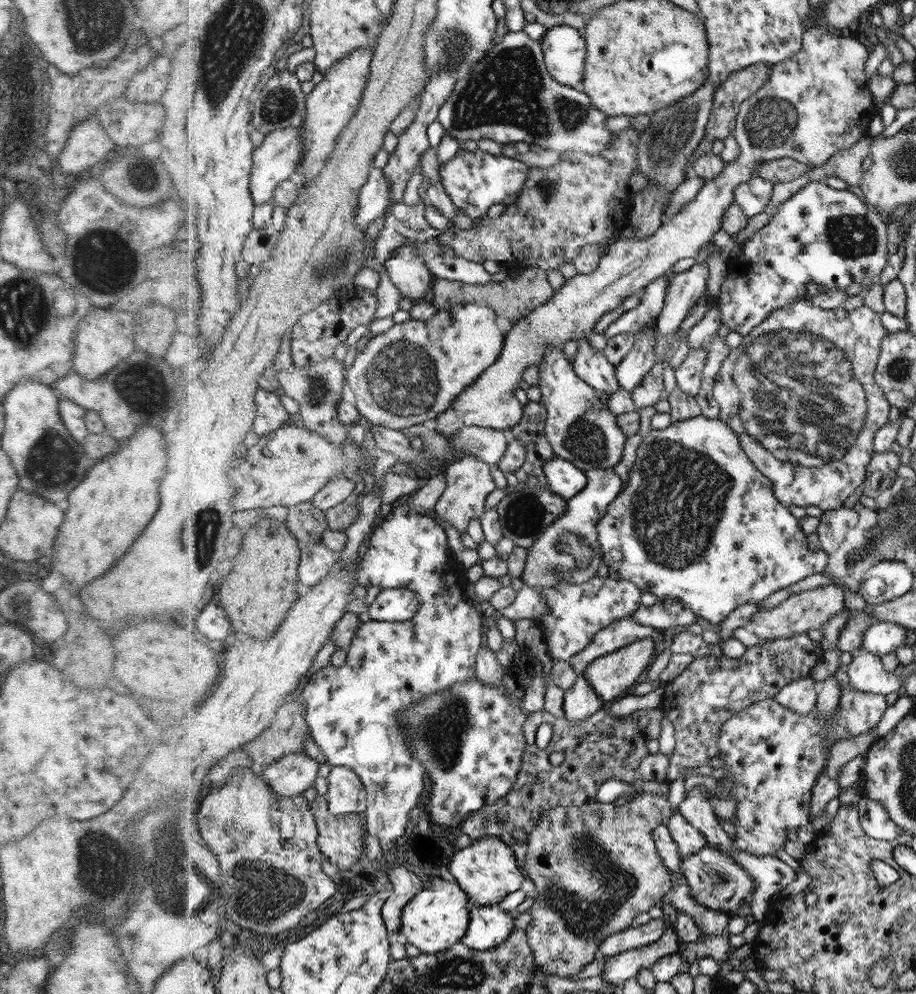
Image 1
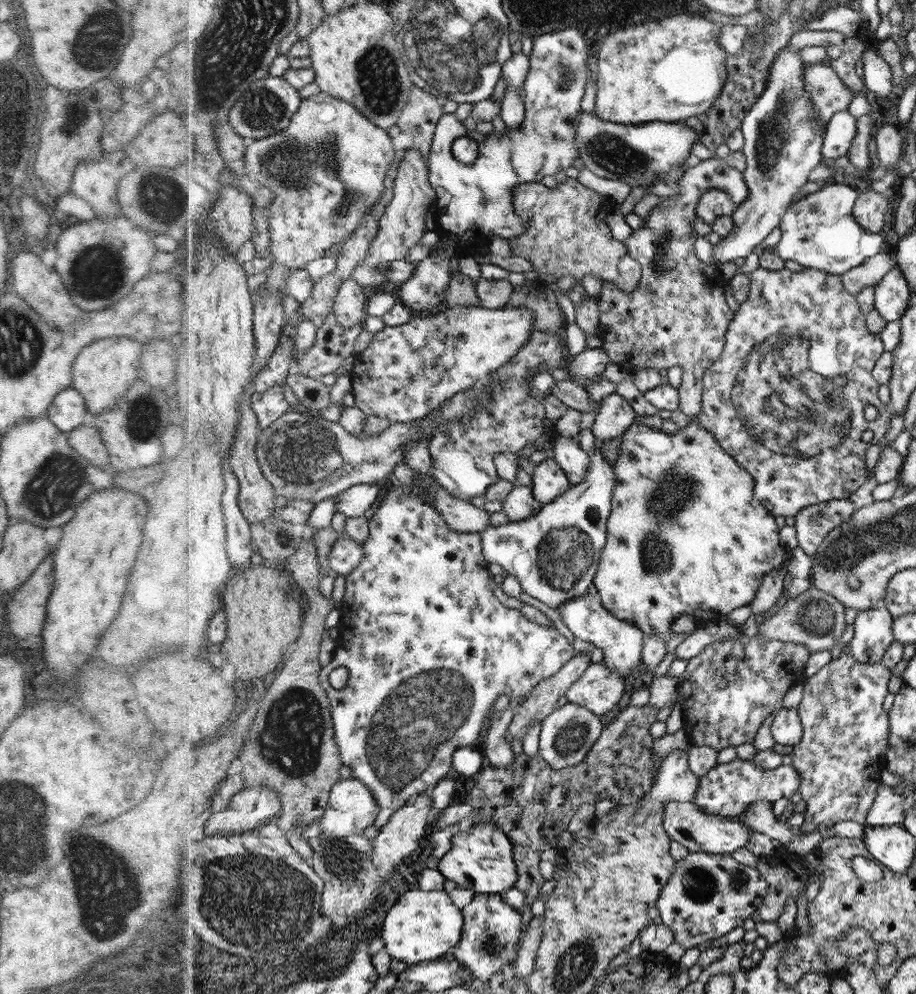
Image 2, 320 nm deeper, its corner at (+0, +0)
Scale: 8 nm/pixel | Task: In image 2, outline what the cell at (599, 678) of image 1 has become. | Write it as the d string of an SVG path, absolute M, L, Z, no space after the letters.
M591 663L570 685L566 698L572 704L587 708L596 716L610 712L626 690L626 676L601 663Z

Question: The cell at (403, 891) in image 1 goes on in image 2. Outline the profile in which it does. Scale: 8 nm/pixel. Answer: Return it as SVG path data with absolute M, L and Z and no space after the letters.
M431 790L418 795L407 807L396 811L390 818L389 823L382 828L380 836L374 841L376 844L376 857L372 857L372 860L376 860L377 867L388 873L389 877L392 877L396 866L401 864L404 858L412 855L420 848L420 838L424 836L426 828L428 828L428 818L430 818L432 810Z

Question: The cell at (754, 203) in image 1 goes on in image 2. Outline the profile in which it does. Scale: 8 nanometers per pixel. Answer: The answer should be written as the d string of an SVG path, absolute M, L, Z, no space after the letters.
M720 158L698 160L688 165L684 174L675 185L678 194L675 197L662 198L661 202L644 217L644 224L633 230L623 241L628 253L642 265L642 280L632 292L626 292L610 281L603 281L601 293L597 299L600 309L600 328L602 329L602 348L611 363L627 370L636 369L670 369L680 366L683 371L681 387L678 388L679 406L677 410L687 417L696 418L702 412L702 394L704 372L722 355L726 344L726 332L731 330L733 311L722 292L722 278L717 278L716 265L708 266L694 254L694 242L698 234L694 234L694 204L699 202L703 194L711 188L722 190L731 196L735 206L748 198L748 187L743 174Z

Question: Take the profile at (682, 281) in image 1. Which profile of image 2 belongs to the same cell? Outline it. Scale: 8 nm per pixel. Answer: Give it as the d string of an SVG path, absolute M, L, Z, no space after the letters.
M784 47L770 65L767 87L743 118L738 129L744 136L746 168L741 172L748 187L748 198L735 206L731 214L734 228L713 246L714 261L720 263L746 258L766 236L778 228L782 215L808 182L810 172L820 164L825 130L821 129L812 97L805 91L802 62L798 49Z

